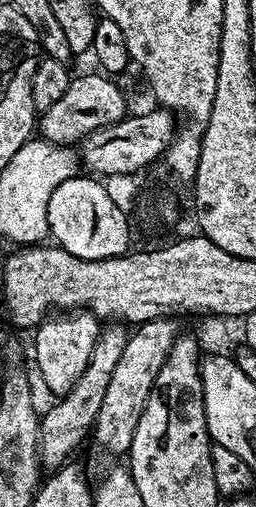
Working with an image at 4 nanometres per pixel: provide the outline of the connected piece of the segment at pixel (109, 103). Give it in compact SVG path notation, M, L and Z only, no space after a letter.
M95 72L88 76L76 75L64 96L56 104L49 106L49 110L41 113L37 120L37 132L42 139L51 144L75 146L99 128L116 124L128 115L127 100L123 97L122 90L111 81L114 79L110 75Z

